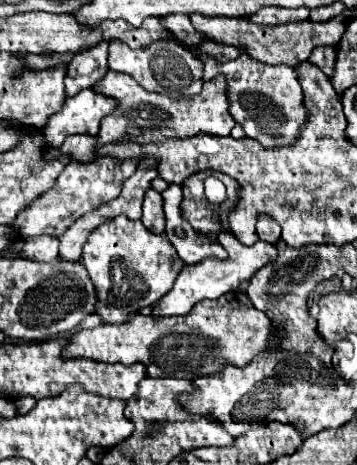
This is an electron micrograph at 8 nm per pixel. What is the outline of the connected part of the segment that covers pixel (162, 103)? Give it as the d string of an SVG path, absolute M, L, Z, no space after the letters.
M109 70L107 76L95 84L97 92L103 92L107 96L117 98L119 106L115 114L107 116L101 120L101 130L99 130L99 144L119 140L119 138L129 138L135 142L163 142L167 138L189 138L195 134L213 134L213 136L229 136L231 128L235 126L235 120L229 112L229 94L227 94L227 78L217 76L209 82L205 82L203 92L197 96L187 96L187 98L169 98L163 94L147 92L131 76L123 76L119 72Z

